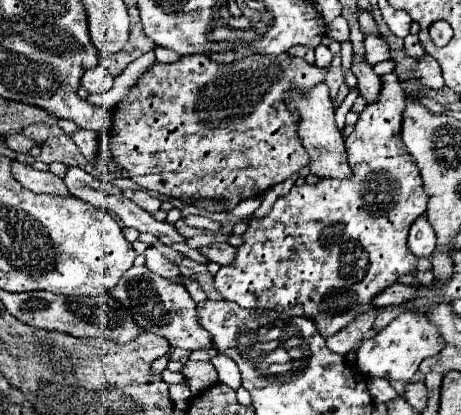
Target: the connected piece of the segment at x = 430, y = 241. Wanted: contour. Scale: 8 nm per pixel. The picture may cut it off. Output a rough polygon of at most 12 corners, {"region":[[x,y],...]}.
{"region":[[426,216],[410,228],[408,250],[428,258],[436,250],[436,234]]}

